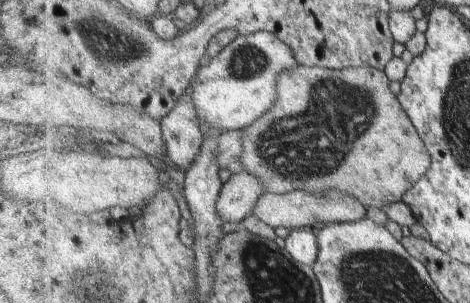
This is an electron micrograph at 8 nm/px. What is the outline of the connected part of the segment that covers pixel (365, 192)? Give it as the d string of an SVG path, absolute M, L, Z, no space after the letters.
M301 65L278 78L278 93L278 101L271 110L241 132L244 170L260 176L269 192L305 189L329 193L331 189L339 189L355 195L366 207L381 209L402 200L403 194L430 169L430 152L398 95L391 92L391 80L385 71L367 65L344 69Z

